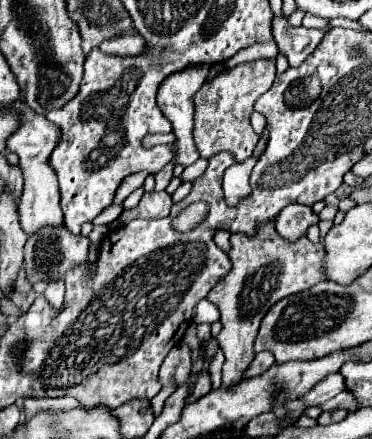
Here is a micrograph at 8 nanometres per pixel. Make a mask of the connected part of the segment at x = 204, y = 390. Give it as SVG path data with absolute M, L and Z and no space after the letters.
M203 371L201 375L197 375L195 379L195 385L193 385L193 391L191 391L191 397L203 397L211 391L211 377L209 377L209 371Z

